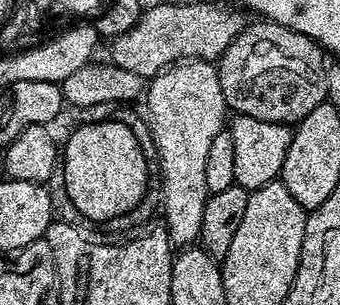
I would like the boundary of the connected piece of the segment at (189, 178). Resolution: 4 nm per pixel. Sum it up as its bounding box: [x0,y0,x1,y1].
[144,59,228,249]

